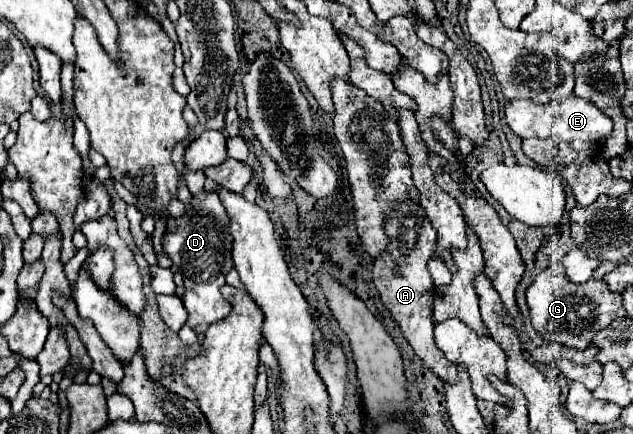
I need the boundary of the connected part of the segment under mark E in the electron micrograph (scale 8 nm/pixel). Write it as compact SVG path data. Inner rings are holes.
M567 97L567 99L553 99L551 103L537 105L533 101L509 101L505 107L507 125L521 137L559 137L567 143L573 143L575 151L581 149L595 149L599 151L601 145L605 145L607 137L613 131L613 121L601 113L591 101L585 101L581 97Z

